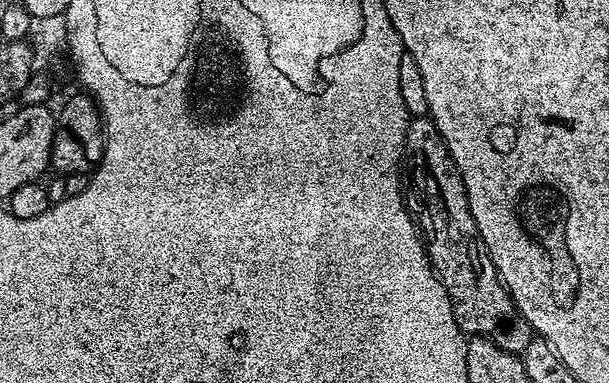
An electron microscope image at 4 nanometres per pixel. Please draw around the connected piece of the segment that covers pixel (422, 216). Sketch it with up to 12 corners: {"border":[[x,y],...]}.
{"border":[[430,116],[407,122],[401,188],[459,330],[533,336]]}

